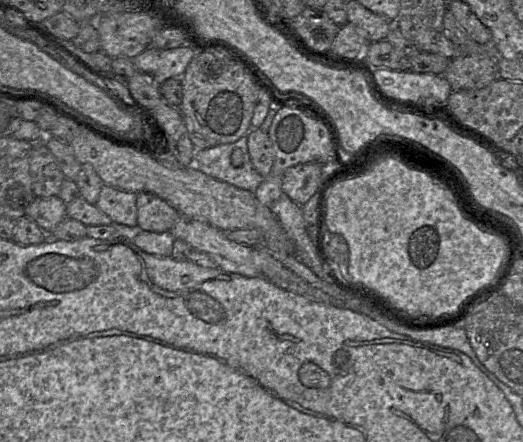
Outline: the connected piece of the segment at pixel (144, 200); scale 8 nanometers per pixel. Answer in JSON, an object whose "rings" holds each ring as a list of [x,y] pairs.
{"rings":[[[137,194],[137,225],[144,231],[162,233],[169,231],[180,218],[180,213],[156,195]]]}

